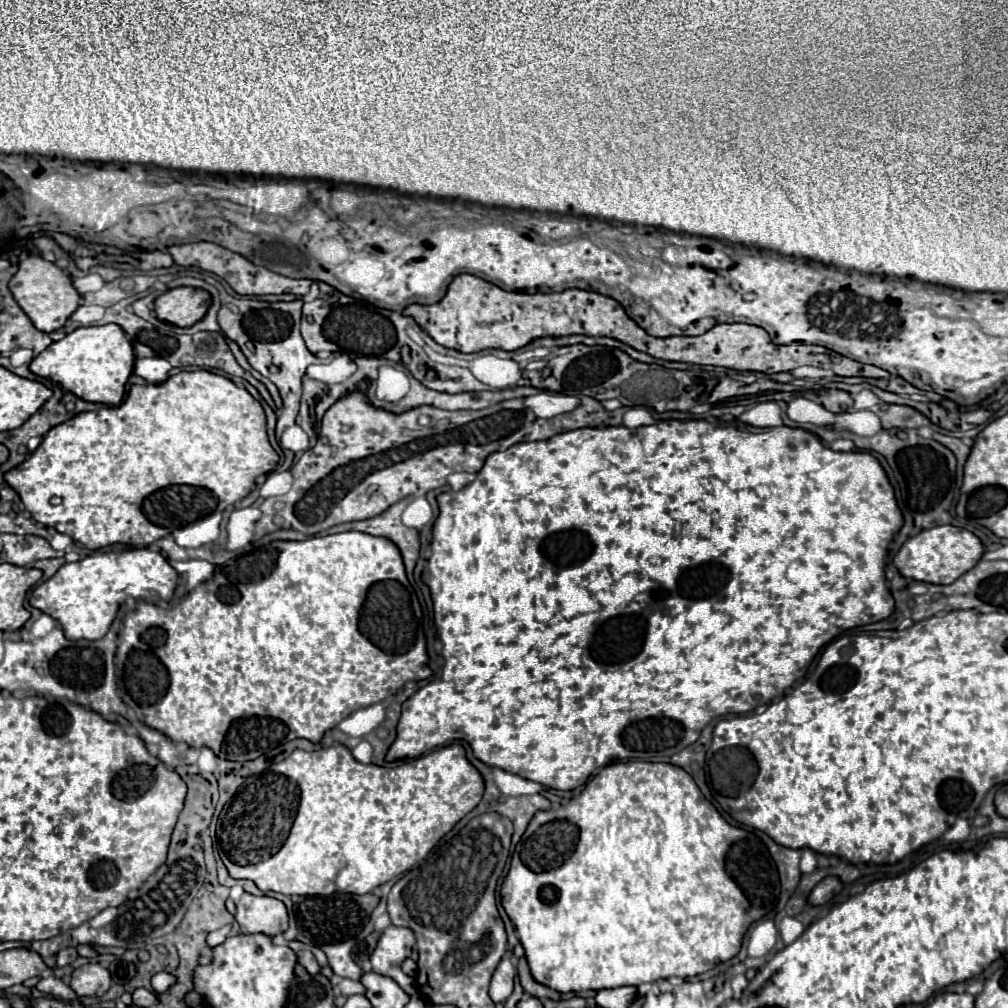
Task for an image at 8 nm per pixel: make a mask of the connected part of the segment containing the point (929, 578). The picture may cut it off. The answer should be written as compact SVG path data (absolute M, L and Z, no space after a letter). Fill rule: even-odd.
M935 526L929 530L921 530L917 536L909 538L893 558L893 564L905 578L929 584L953 584L959 576L971 570L981 560L981 556L983 544L969 530L955 526Z

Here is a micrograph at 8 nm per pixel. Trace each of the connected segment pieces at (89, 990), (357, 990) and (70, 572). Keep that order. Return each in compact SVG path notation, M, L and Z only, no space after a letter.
M89 962L89 964L73 970L69 986L81 998L103 996L109 990L109 986L111 986L111 976L101 964Z
M341 978L337 986L339 986L341 994L345 994L345 996L353 996L353 994L363 994L365 992L365 988L359 982L349 980L349 978Z
M149 548L99 552L73 564L65 562L55 576L45 580L31 592L29 604L55 618L63 626L67 638L99 640L109 632L119 606L129 596L151 604L159 604L161 600L169 602L175 592L175 586L177 572L161 556L161 552L153 552Z

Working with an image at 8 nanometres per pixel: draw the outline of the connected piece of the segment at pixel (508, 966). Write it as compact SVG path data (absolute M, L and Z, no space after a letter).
M505 956L499 962L499 966L491 978L491 986L489 986L491 1000L493 1002L505 1002L513 992L513 980L515 980L515 968L513 968L511 960Z

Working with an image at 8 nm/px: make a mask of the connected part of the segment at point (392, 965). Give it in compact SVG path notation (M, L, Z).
M389 926L381 934L379 944L377 944L375 952L371 954L373 972L393 978L409 994L415 994L417 988L415 988L413 980L401 972L401 962L411 954L413 946L415 946L415 934L411 930L399 928L399 926Z

